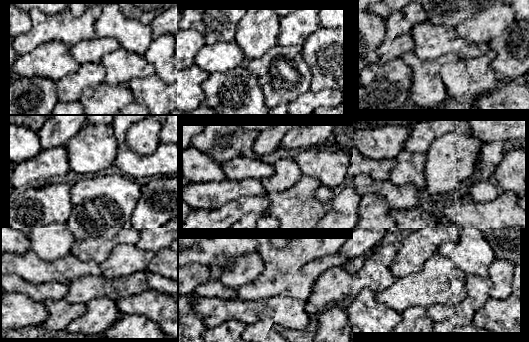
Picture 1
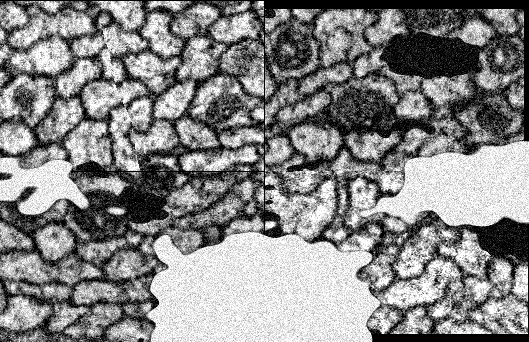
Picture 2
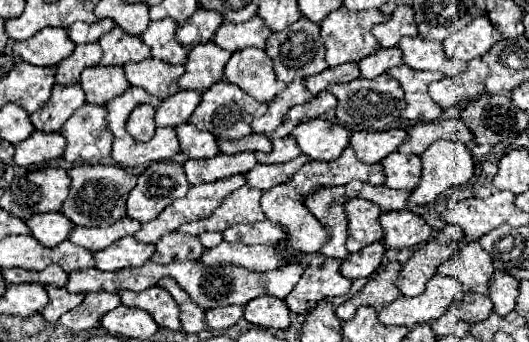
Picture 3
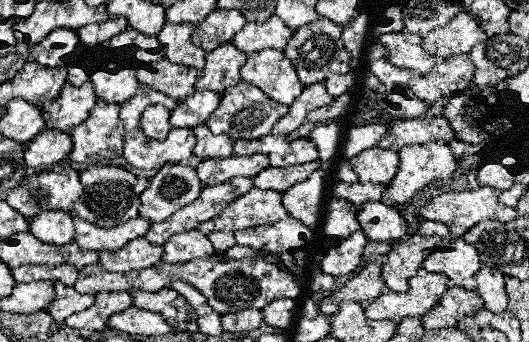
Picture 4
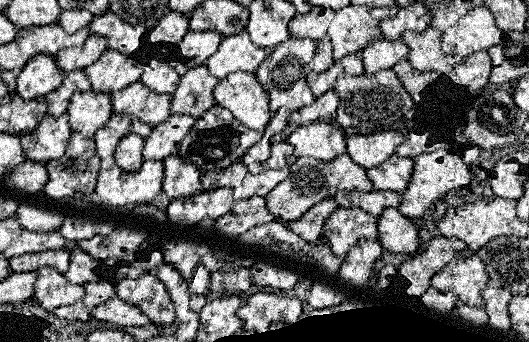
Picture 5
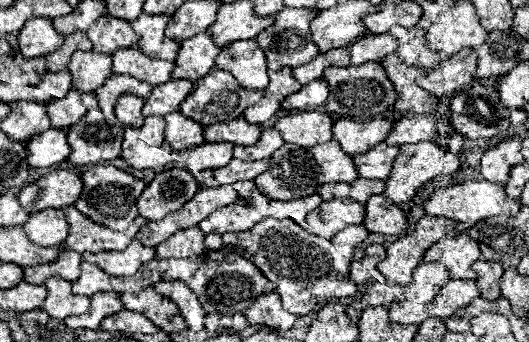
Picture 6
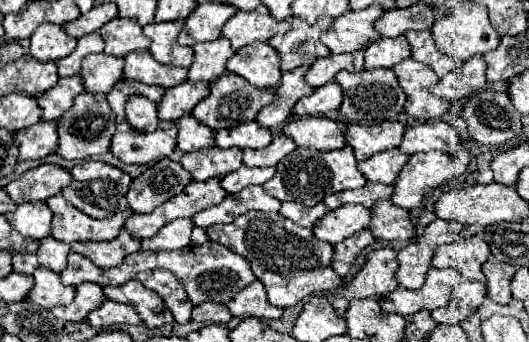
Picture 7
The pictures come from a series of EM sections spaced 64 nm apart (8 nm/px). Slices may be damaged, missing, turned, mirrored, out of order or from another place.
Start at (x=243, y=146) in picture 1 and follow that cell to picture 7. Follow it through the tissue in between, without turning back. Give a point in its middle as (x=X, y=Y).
(x=232, y=101)

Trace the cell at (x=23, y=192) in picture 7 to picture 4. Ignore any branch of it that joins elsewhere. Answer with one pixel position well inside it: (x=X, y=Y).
(x=58, y=189)

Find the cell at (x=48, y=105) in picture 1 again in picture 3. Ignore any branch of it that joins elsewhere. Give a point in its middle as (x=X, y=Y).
(x=30, y=86)

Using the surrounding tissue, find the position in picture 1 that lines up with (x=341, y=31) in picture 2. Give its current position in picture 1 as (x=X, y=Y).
(x=332, y=53)

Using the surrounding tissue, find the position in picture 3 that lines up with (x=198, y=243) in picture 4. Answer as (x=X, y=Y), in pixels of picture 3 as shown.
(x=184, y=240)

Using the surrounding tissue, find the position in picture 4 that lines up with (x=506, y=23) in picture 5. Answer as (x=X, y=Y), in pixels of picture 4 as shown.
(x=489, y=24)

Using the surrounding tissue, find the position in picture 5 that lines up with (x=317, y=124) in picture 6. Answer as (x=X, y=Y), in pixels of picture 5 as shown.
(x=328, y=137)

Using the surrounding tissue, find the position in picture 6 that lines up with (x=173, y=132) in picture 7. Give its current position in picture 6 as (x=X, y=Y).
(x=161, y=126)

